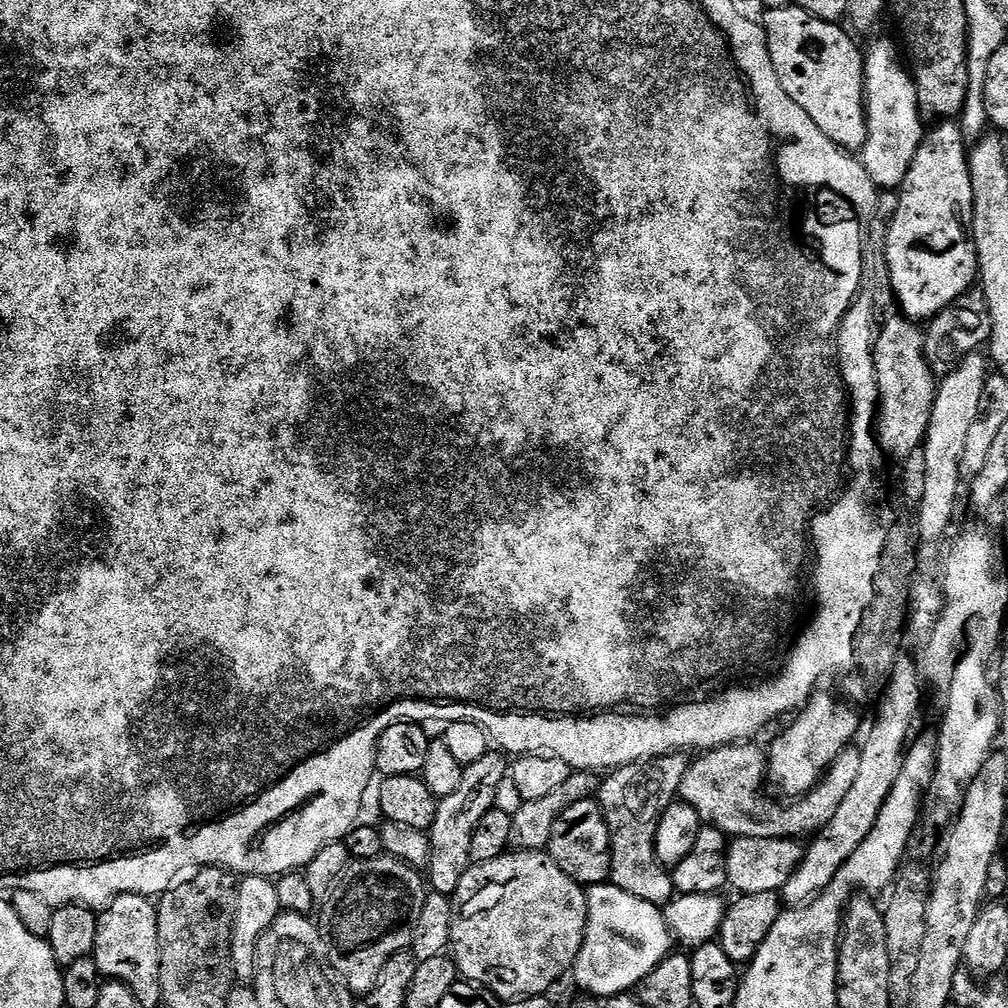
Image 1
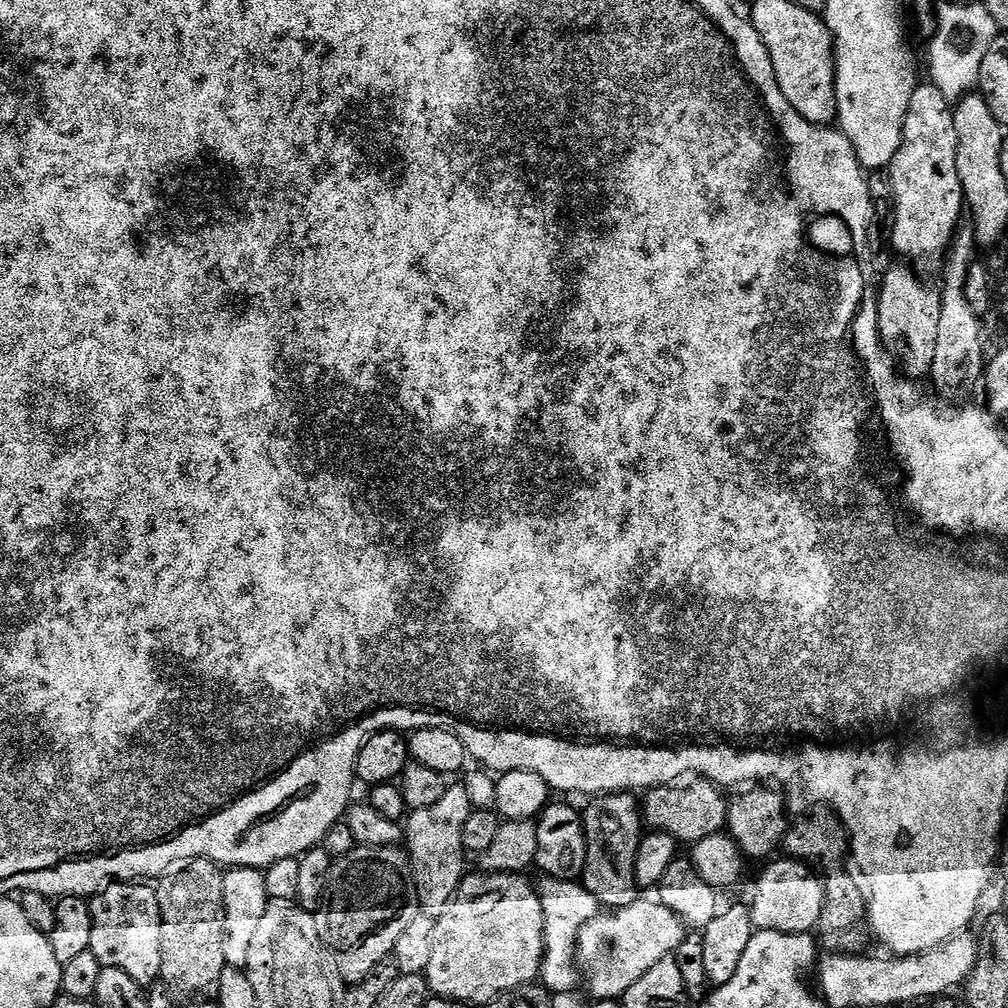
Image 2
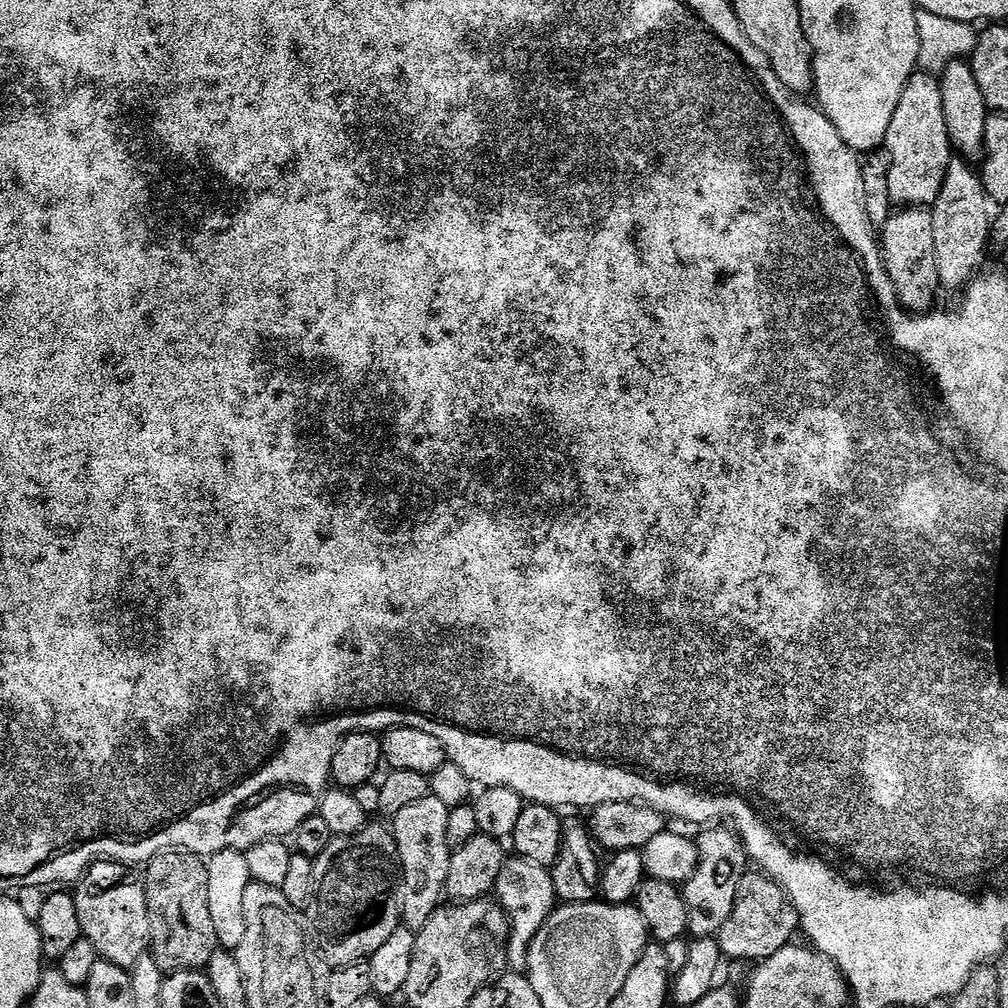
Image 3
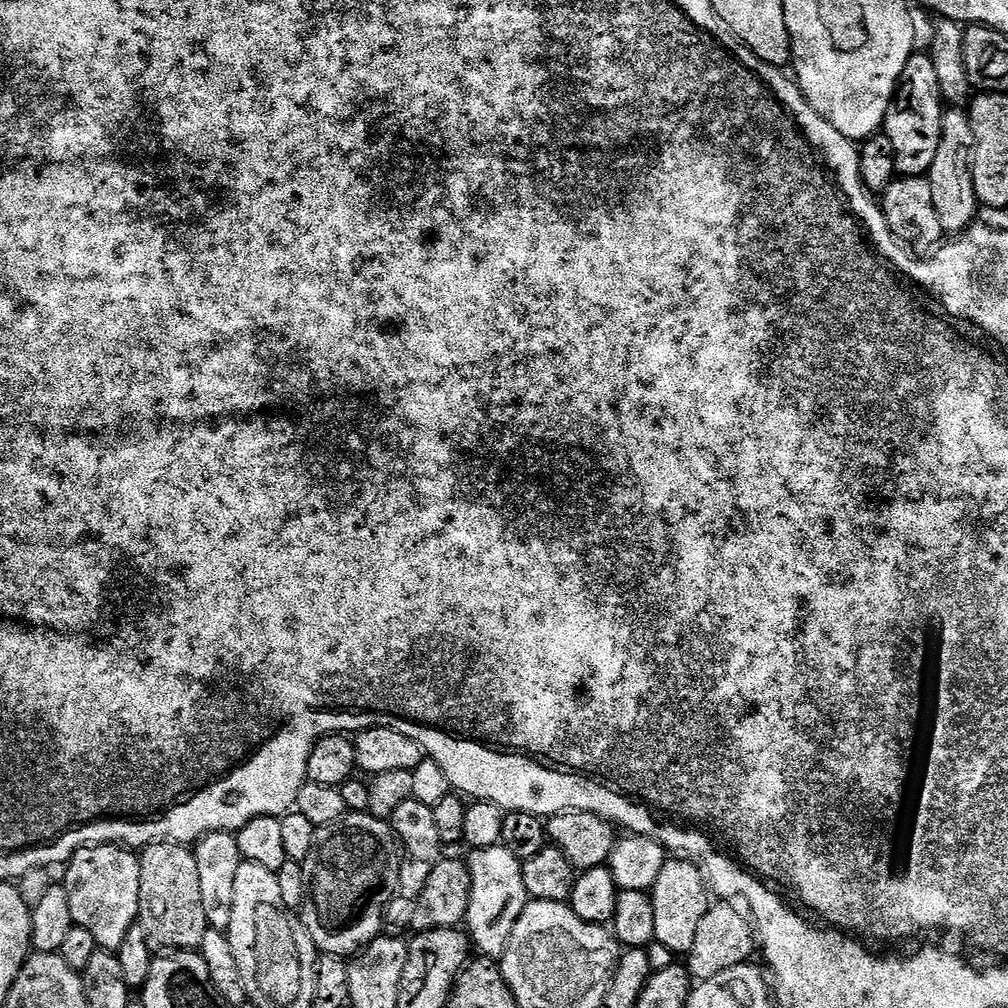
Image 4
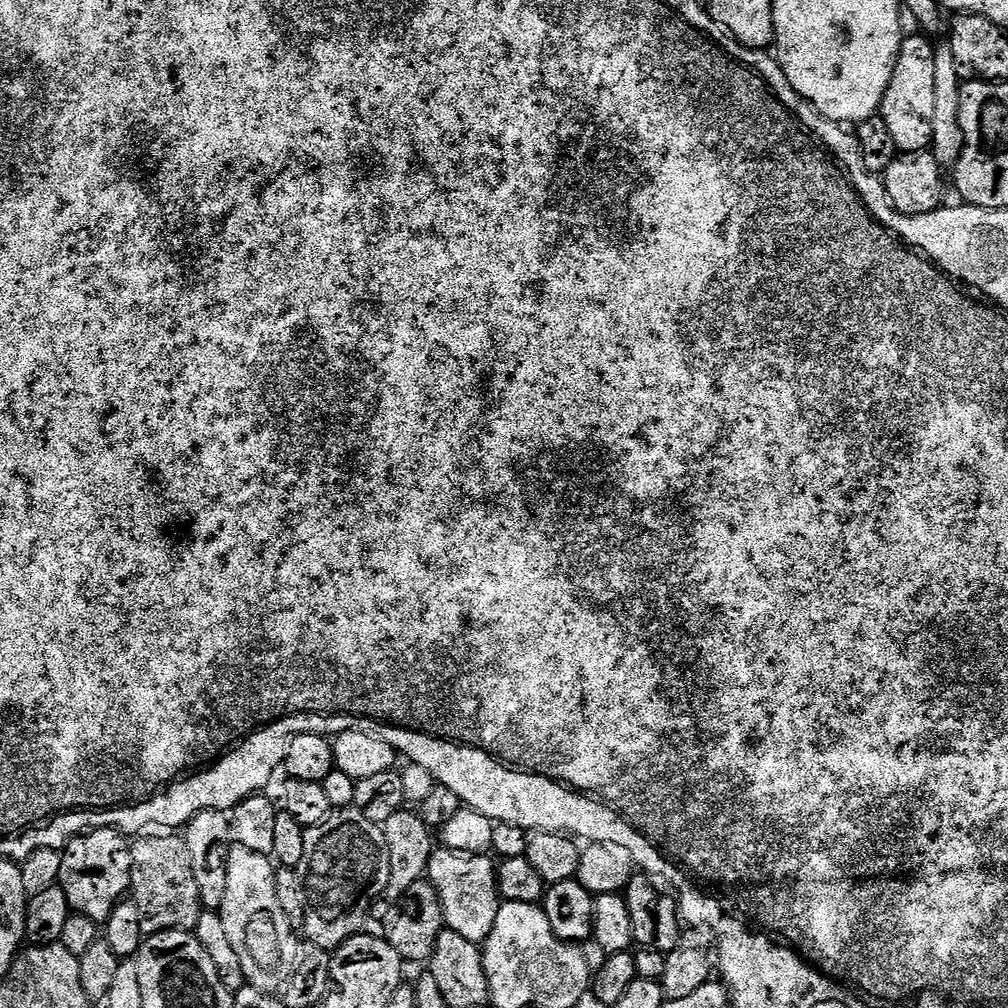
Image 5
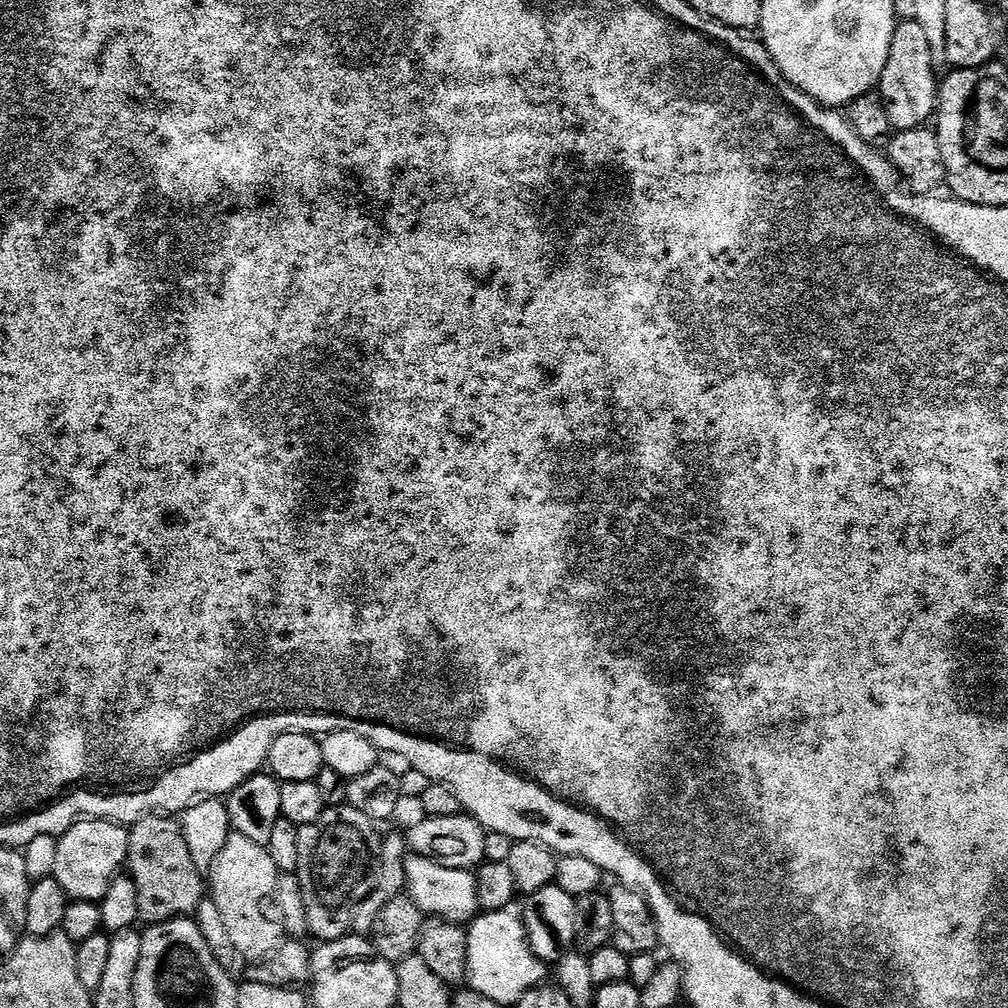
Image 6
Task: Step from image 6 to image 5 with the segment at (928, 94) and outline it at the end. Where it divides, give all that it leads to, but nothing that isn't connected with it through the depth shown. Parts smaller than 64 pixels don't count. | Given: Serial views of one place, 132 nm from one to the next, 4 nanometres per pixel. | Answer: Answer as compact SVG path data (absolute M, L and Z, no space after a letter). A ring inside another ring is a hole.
M924 34L905 35L900 41L900 53L896 56L890 86L880 103L878 114L884 119L890 138L896 143L900 152L920 152L927 149L932 142L932 111L934 110L934 58L938 51Z

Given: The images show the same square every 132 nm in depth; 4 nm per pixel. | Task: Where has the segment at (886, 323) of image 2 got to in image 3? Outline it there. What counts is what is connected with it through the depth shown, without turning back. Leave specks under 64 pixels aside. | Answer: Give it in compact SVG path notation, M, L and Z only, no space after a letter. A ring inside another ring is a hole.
M901 207L883 221L878 239L886 274L894 282L900 303L913 314L923 314L933 307L936 292L941 291L938 278L938 254L934 246L934 218L928 208Z

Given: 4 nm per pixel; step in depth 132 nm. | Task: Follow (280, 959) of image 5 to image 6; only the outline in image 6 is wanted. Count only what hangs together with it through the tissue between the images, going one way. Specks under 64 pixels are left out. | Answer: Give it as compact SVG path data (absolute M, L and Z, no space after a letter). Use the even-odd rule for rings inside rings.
M239 834L228 837L228 844L218 854L210 873L210 888L214 893L214 899L218 910L222 911L222 919L226 930L230 933L230 942L234 942L237 950L253 948L256 952L271 954L284 943L286 933L282 926L282 913L278 911L276 901L276 887L280 881L281 873L276 871L274 858L270 858L267 847L258 842L250 842L250 838Z

